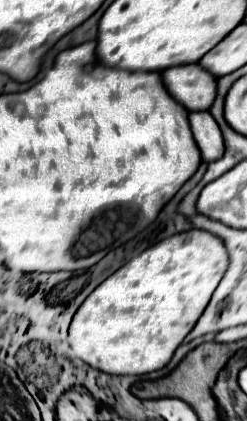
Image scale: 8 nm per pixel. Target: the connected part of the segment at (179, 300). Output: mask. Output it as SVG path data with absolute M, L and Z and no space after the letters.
M190 229L148 247L80 305L70 325L72 351L104 373L142 375L162 369L204 313L226 269L226 245L202 229Z

